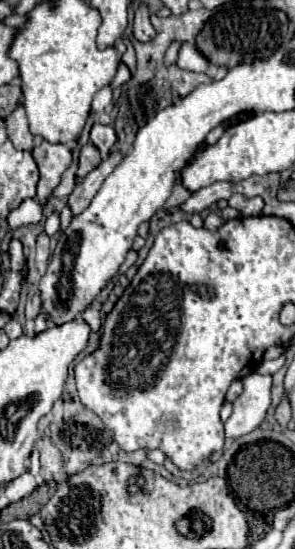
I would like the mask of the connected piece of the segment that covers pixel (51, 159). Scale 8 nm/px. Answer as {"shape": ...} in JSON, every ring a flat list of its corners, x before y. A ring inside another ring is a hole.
{"shape":[[42,141,38,147,34,147,32,157,38,163,40,169,40,181,38,181,38,199,40,203,46,203,46,199,52,195,54,187,60,183,60,177,64,169,72,163,72,153,62,143,46,143]]}

